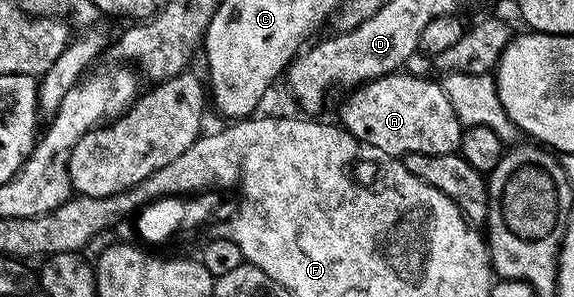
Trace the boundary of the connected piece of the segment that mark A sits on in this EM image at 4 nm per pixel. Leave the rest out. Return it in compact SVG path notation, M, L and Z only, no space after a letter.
M404 74L383 75L355 88L340 107L339 126L350 132L357 144L365 143L381 151L384 157L403 157L410 153L457 154L462 124L443 86L420 75Z

